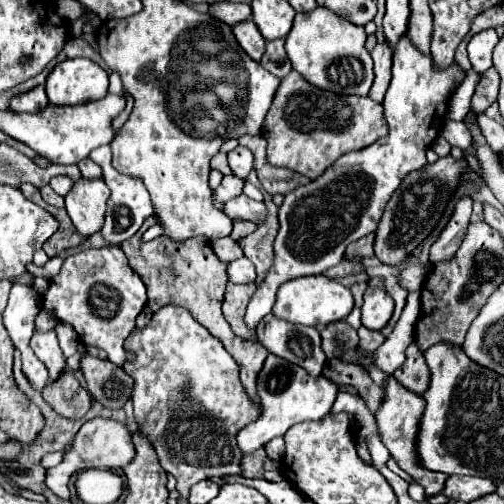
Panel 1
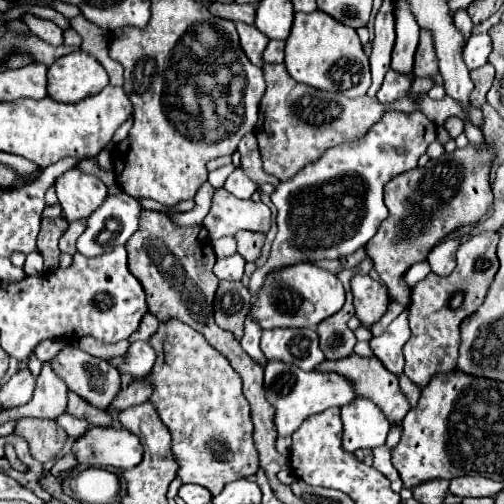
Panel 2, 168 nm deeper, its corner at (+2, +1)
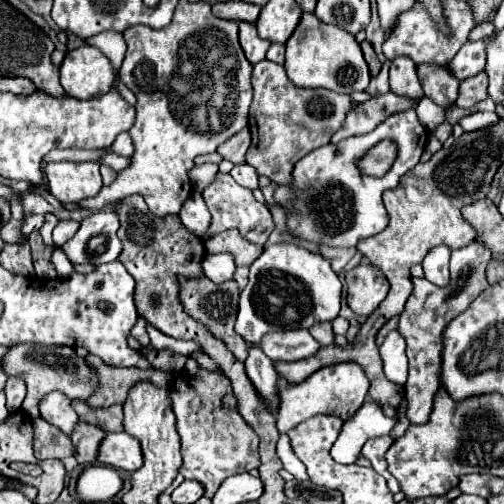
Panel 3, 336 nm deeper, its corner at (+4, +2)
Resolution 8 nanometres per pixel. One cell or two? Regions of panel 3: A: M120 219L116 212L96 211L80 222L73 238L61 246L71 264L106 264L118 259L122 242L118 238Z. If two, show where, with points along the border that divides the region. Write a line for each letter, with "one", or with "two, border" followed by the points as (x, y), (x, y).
A: one

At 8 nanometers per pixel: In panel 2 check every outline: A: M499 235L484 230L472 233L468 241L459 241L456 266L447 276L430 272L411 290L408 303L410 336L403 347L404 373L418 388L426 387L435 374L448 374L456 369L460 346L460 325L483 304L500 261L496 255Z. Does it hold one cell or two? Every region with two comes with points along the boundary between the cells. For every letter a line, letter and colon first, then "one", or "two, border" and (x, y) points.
A: one

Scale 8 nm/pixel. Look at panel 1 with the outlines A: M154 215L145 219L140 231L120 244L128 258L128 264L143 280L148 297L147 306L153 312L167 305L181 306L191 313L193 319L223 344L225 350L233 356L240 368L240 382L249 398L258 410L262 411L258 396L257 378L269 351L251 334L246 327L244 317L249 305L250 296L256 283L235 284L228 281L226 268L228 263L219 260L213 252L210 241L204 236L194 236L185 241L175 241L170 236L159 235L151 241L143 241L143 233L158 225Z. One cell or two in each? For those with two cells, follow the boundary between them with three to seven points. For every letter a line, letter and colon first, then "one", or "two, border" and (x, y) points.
A: two, border (228, 281), (225, 285), (221, 302), (223, 318), (237, 335), (245, 339), (254, 339)

